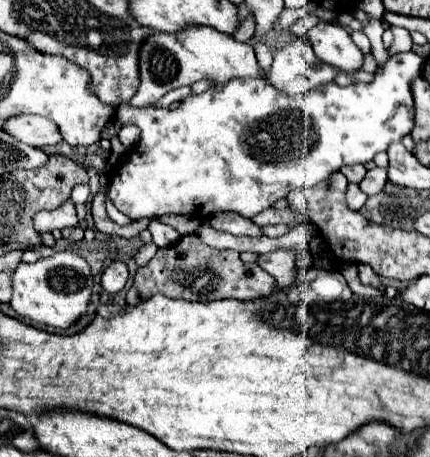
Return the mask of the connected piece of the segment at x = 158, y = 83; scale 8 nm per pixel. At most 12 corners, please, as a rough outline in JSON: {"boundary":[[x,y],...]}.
{"boundary":[[207,26],[153,34],[131,106],[197,80],[265,78],[251,44]]}

